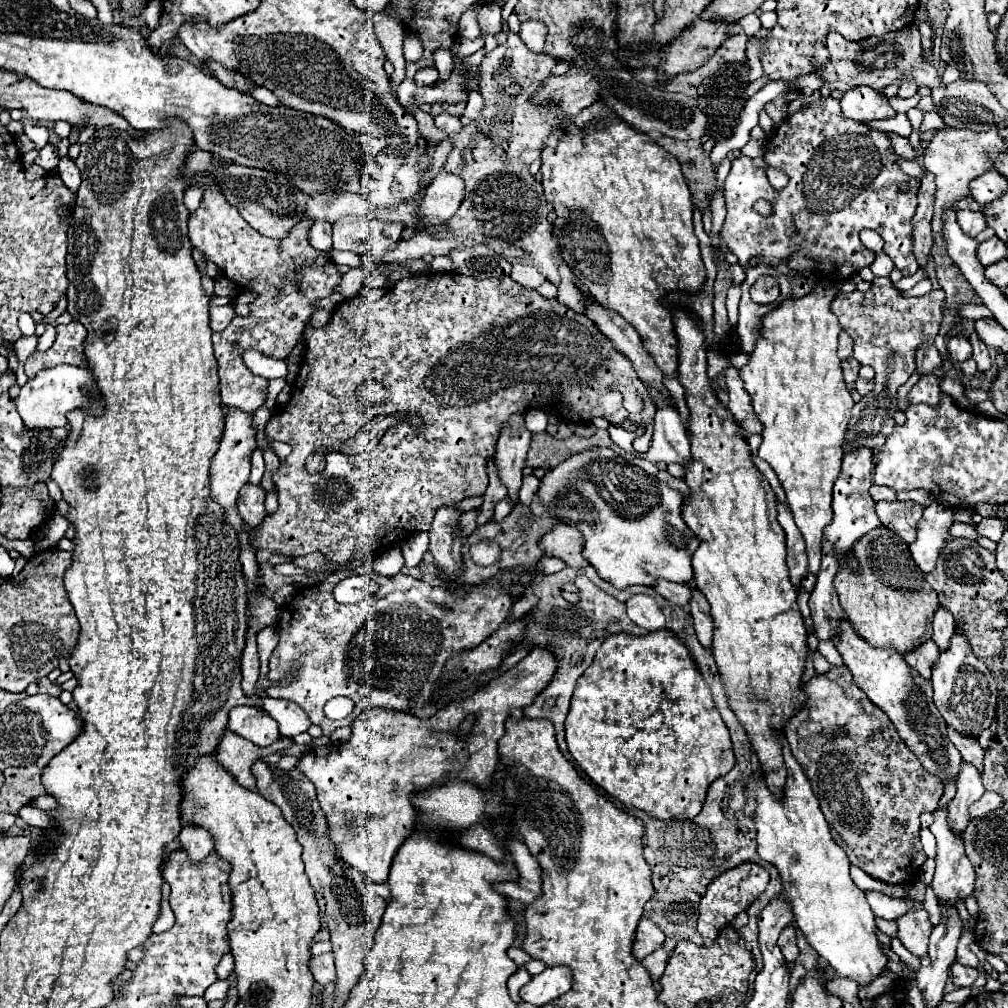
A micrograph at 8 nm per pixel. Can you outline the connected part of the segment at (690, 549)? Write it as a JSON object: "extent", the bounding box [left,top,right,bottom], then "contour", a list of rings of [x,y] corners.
{"extent":[535,446,699,590],"contour":[[[595,446],[569,456],[541,478],[535,496],[541,498],[545,506],[549,506],[549,512],[553,514],[553,518],[557,518],[557,522],[581,530],[581,536],[585,540],[585,558],[591,562],[597,574],[615,588],[623,590],[633,584],[651,586],[657,578],[685,584],[693,578],[691,556],[697,550],[699,540],[681,520],[683,494],[665,486],[655,476],[649,476],[645,470],[639,470],[637,466],[629,464],[611,448]]]}

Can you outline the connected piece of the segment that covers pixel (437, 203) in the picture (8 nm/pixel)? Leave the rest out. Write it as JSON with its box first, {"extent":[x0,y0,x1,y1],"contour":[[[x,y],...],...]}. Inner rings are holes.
{"extent":[421,172,465,224],"contour":[[[441,172],[433,178],[429,188],[425,190],[425,198],[421,200],[421,222],[423,224],[441,224],[447,222],[457,208],[461,206],[461,198],[465,194],[465,182],[457,178],[457,174]]]}

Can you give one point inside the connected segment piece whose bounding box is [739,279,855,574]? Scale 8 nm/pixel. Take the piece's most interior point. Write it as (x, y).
(794, 376)

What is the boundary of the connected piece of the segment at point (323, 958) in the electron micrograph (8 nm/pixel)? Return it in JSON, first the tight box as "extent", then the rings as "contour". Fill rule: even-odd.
{"extent":[311,952,335,984],"contour":[[[333,952],[321,954],[311,958],[311,972],[319,984],[329,984],[335,980],[335,964],[333,964]]]}

